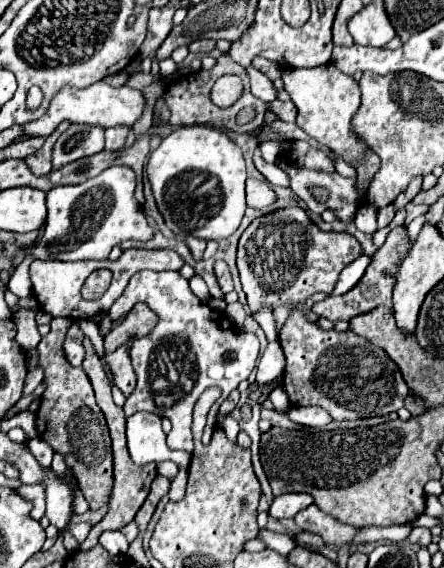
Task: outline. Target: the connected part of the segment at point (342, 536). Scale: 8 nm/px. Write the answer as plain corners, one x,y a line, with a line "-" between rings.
315,503
309,505
307,509
299,511
295,515
295,523
301,531
309,531
309,533
319,535
325,541
325,545
329,545
329,547
349,545
353,541
353,537
361,531
361,529
351,527
351,525
337,523
333,517
323,513

